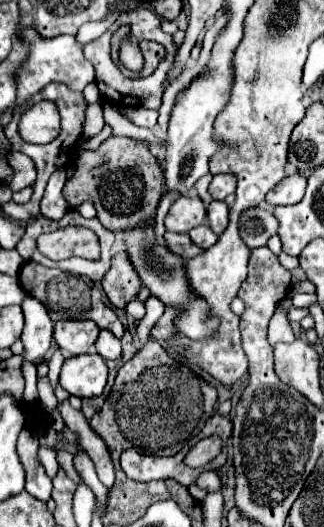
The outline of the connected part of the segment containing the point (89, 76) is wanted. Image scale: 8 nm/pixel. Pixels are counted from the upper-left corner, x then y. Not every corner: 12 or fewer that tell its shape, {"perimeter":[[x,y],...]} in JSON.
{"perimeter":[[24,31],[16,105],[52,81],[82,91],[94,81],[76,35]]}

